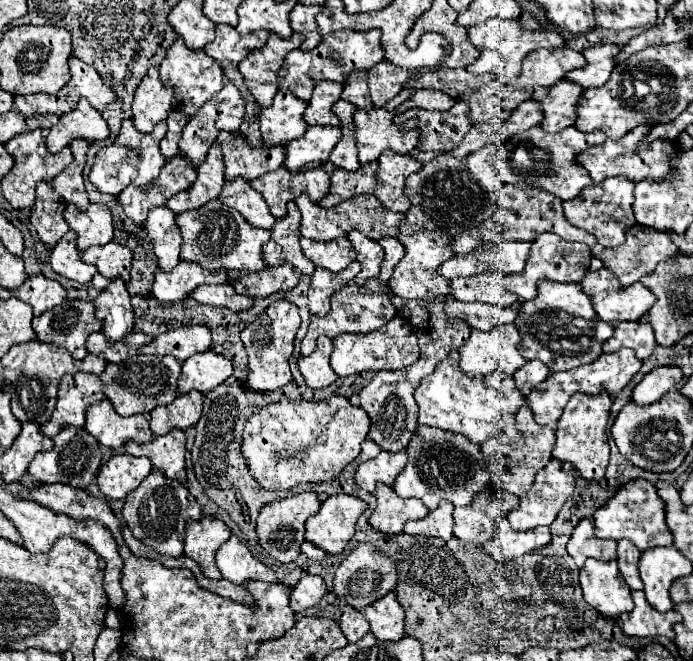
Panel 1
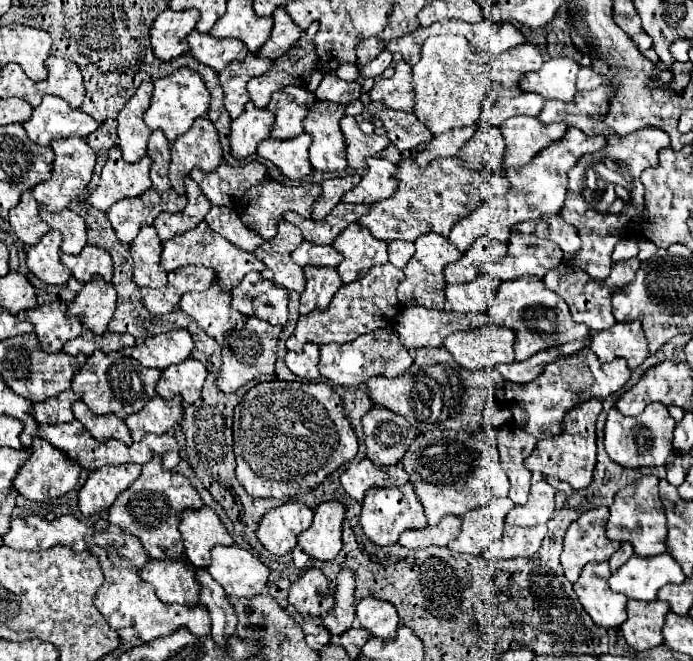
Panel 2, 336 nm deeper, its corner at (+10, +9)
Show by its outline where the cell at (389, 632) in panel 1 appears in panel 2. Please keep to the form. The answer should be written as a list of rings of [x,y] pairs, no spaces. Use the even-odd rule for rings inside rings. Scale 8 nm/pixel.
[[[366,597],[356,605],[356,617],[374,637],[392,639],[398,629],[398,613],[388,601]]]

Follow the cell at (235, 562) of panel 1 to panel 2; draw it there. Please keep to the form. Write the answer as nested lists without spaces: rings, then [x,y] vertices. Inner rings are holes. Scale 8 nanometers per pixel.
[[[218,545],[212,549],[208,573],[232,597],[254,597],[266,587],[270,569],[250,551],[238,545]]]

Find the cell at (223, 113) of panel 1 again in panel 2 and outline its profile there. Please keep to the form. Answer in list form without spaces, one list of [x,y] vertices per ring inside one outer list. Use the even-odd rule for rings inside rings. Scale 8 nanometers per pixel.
[[[202,117],[194,121],[194,127],[190,127],[190,131],[186,131],[184,135],[180,135],[174,143],[172,143],[172,163],[170,163],[170,181],[176,193],[184,193],[184,177],[194,169],[200,167],[202,171],[212,171],[214,167],[218,167],[222,163],[222,145],[220,145],[220,137],[218,137],[218,129],[210,123],[210,119]]]

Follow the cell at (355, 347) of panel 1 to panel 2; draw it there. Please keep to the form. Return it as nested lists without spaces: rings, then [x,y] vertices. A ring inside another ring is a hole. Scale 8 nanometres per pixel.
[[[384,327],[384,329],[378,329],[378,335],[366,333],[344,345],[336,345],[336,343],[320,345],[318,367],[320,367],[320,375],[330,379],[336,385],[360,385],[374,375],[386,375],[386,377],[402,375],[412,365],[412,361],[414,359],[410,351],[402,347],[394,327]]]

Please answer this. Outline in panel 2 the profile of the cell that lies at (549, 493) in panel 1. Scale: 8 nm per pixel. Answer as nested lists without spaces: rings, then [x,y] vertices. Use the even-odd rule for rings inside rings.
[[[546,479],[534,483],[530,497],[528,497],[528,503],[516,505],[506,515],[506,523],[512,523],[512,525],[546,523],[554,511],[554,493],[556,493],[556,489]]]

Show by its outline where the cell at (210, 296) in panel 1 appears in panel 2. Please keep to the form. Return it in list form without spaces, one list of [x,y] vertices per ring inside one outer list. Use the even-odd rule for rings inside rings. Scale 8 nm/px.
[[[214,279],[206,291],[182,295],[180,309],[216,339],[226,337],[236,327],[238,319],[242,319],[242,315],[230,307],[230,291],[222,291],[218,279]]]

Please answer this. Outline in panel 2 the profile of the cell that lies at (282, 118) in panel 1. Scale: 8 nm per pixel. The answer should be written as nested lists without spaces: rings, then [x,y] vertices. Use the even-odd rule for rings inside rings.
[[[246,103],[244,113],[232,121],[232,155],[236,159],[244,159],[256,153],[260,141],[270,137],[274,125],[274,113],[268,109],[258,109],[252,103]]]

